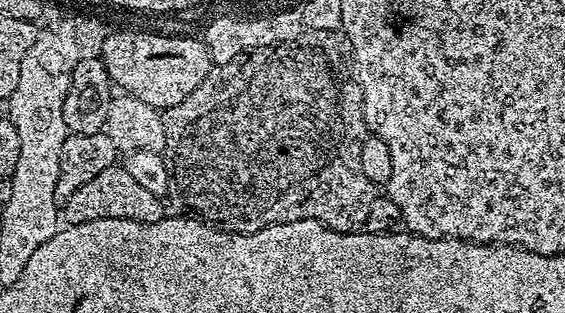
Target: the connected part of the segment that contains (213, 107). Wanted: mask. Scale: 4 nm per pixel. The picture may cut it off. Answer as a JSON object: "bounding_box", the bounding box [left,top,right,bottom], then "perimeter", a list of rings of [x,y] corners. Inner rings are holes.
{"bounding_box":[162,29,377,234],"perimeter":[[[304,29],[297,40],[255,50],[252,54],[244,54],[242,58],[229,60],[229,64],[212,65],[201,84],[197,84],[197,88],[193,88],[193,92],[189,92],[189,96],[185,96],[181,104],[173,104],[173,108],[162,111],[162,116],[170,181],[187,201],[187,206],[191,209],[188,211],[194,212],[200,219],[232,234],[252,234],[266,226],[293,220],[313,220],[338,234],[353,234],[368,225],[367,217],[373,200],[377,197],[377,188],[361,168],[361,144],[369,136],[369,131],[363,111],[363,89],[355,73],[351,44],[342,30]]]}

